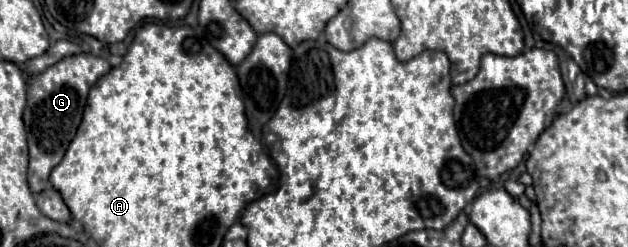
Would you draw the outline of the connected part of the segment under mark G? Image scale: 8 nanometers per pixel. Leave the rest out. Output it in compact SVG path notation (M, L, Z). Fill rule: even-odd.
M77 54L63 58L27 82L27 108L23 120L29 142L29 188L33 192L41 192L47 186L51 170L61 162L77 132L89 88L109 70L111 66L105 58L93 54Z

